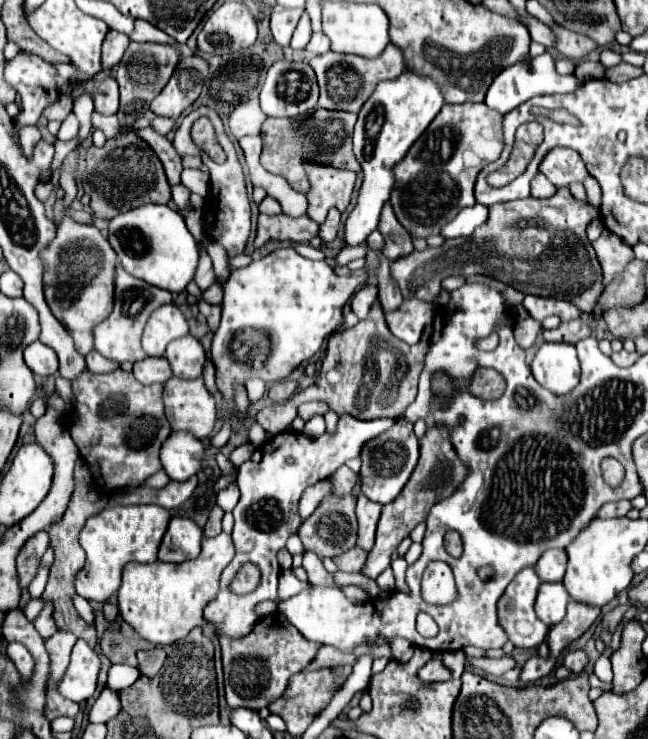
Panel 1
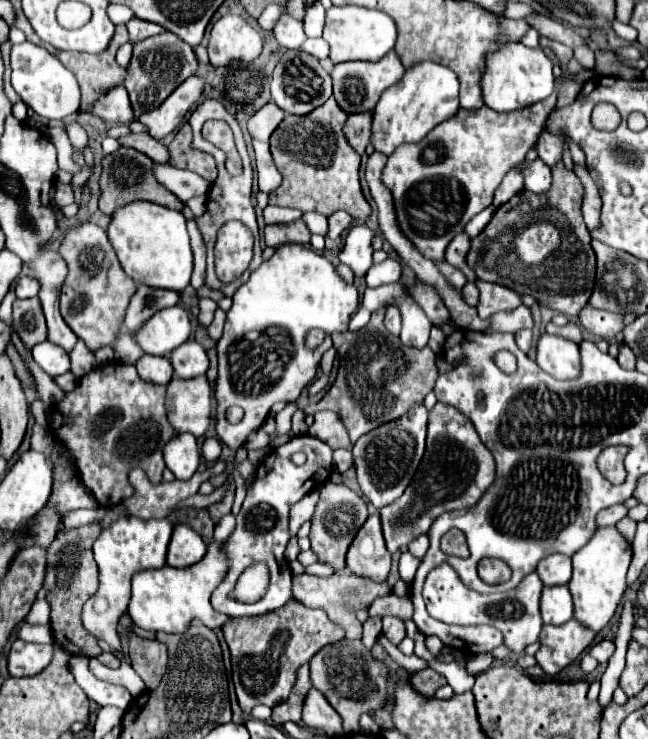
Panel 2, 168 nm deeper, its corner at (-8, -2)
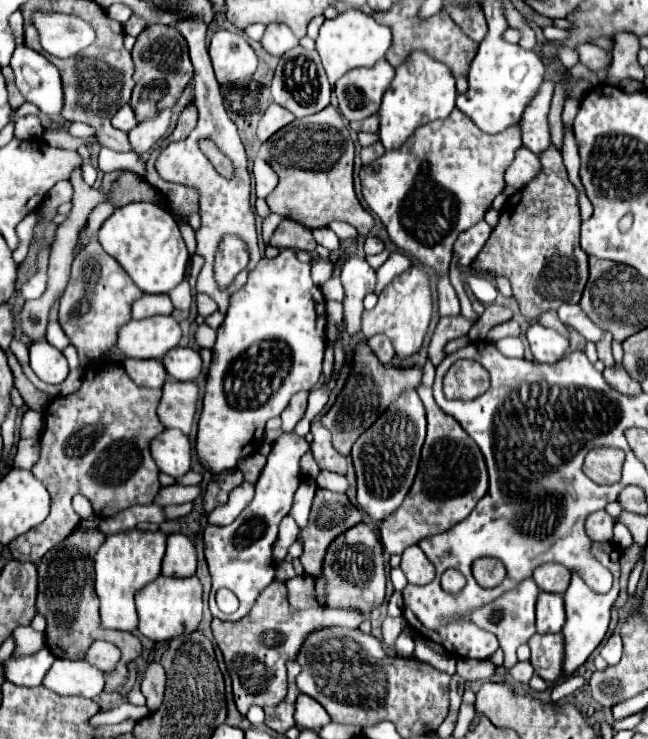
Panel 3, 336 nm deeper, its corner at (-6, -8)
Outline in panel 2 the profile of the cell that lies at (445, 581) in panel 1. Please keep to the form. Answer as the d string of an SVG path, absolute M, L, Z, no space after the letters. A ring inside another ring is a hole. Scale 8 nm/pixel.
M440 565L436 567L424 585L424 603L428 613L444 621L448 625L492 625L502 631L504 635L504 645L520 655L526 645L536 643L540 629L542 629L542 617L540 617L540 593L542 593L542 581L536 573L526 575L520 585L512 591L506 593L490 593L490 595L480 595L472 589L464 589L460 585L460 579L456 573L452 573L450 565Z

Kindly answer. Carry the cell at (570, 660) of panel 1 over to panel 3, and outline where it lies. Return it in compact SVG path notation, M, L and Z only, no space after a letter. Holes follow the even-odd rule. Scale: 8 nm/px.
M618 635L610 637L606 641L606 645L600 649L600 657L608 663L608 665L616 665L622 657L622 639Z

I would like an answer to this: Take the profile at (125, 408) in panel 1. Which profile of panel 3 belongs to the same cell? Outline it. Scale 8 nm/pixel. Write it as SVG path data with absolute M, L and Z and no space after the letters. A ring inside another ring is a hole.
M94 361L88 365L82 387L76 393L66 397L56 397L50 403L50 407L44 413L46 427L40 439L42 455L38 463L32 467L32 473L46 485L52 497L52 509L50 509L50 515L38 527L30 529L26 535L20 535L8 545L14 559L40 563L46 551L50 551L56 543L66 539L76 529L76 525L80 523L78 515L72 509L72 497L76 493L86 495L86 499L92 503L94 513L100 519L116 515L122 509L132 505L152 503L158 489L162 487L158 481L158 473L160 473L158 465L154 463L150 453L150 441L164 431L156 415L160 397L162 397L160 389L146 389L146 387L134 385L132 379L126 375L124 367L116 365L116 361Z

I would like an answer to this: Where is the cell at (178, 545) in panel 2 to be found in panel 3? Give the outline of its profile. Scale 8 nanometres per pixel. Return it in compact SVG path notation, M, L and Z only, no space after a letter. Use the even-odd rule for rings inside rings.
M182 533L168 535L168 547L162 563L162 575L166 577L192 577L196 573L198 557L192 541Z

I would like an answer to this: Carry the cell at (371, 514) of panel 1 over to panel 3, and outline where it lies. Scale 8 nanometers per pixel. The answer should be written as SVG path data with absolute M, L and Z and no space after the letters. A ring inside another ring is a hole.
M358 523L334 539L324 559L324 579L328 581L328 607L354 607L370 615L370 611L384 601L386 571L382 543L370 525Z

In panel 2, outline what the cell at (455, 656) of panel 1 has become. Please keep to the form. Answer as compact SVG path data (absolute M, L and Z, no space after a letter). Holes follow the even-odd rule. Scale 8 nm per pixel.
M434 657L428 659L432 669L438 669L438 673L442 673L447 679L447 683L454 689L455 693L461 694L470 691L475 683L475 676L468 675L464 667L456 665L456 663L438 663L434 661Z

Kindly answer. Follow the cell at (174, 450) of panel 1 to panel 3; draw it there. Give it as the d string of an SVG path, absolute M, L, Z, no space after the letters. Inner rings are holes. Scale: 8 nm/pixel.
M166 429L162 435L152 439L150 451L162 473L180 479L190 471L192 447L188 437L182 431Z

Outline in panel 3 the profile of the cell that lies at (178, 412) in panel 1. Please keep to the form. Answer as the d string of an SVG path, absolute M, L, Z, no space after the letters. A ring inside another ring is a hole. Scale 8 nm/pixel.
M166 381L162 393L164 395L158 405L160 423L166 429L180 429L184 435L188 435L196 415L196 403L200 395L198 385L192 381L188 383Z

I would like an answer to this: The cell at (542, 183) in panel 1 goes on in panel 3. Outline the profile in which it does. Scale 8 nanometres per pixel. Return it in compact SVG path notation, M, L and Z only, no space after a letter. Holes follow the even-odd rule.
M520 147L520 151L516 151L514 163L506 171L506 185L512 187L514 191L520 191L538 171L540 171L540 159L534 157L532 151L528 151L526 147Z

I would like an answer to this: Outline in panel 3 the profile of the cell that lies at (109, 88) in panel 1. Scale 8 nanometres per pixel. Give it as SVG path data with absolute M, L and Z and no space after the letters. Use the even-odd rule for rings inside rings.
M126 105L126 107L120 107L118 111L116 111L116 115L112 117L112 125L116 127L116 129L120 129L120 131L130 131L130 129L134 129L136 127L136 117L134 117L134 111L130 109L130 105Z

